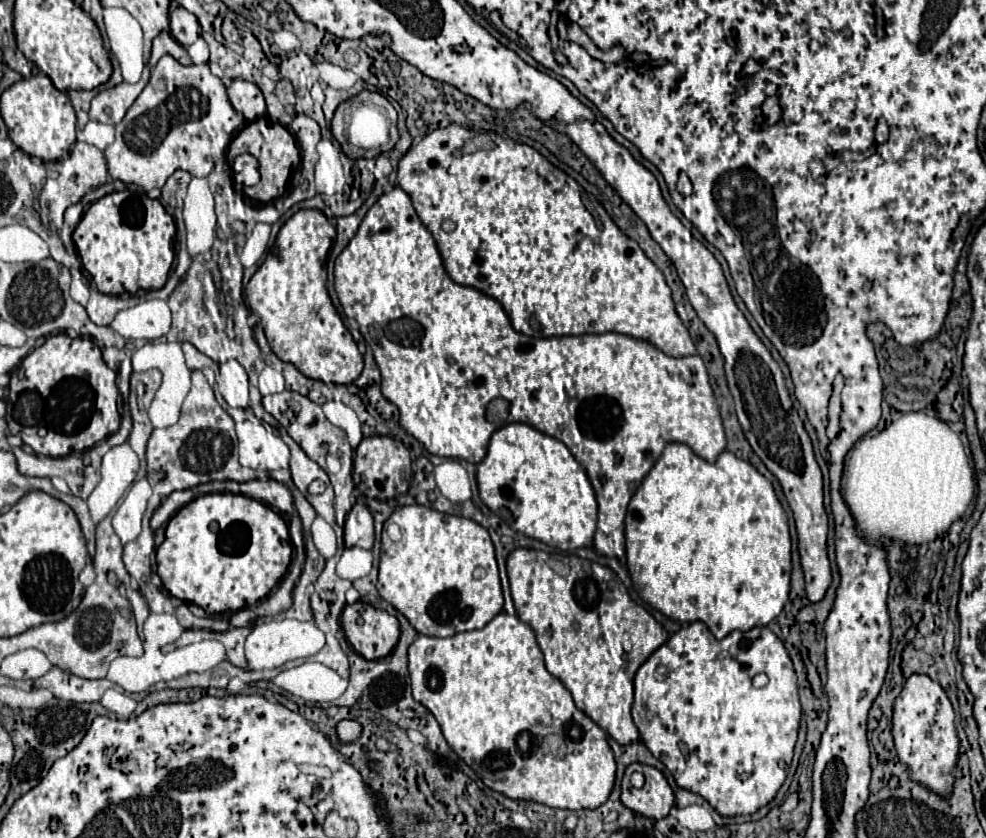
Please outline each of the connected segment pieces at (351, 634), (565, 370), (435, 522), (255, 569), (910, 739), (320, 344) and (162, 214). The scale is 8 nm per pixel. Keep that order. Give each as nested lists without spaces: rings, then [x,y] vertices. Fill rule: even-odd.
[[[357,601],[345,605],[341,627],[353,649],[365,659],[381,659],[389,655],[399,641],[399,621],[387,611]]]
[[[393,187],[391,191],[383,193],[377,199],[377,203],[363,217],[355,237],[349,241],[349,245],[343,249],[343,253],[337,257],[337,261],[335,261],[335,291],[337,291],[337,297],[339,297],[341,305],[343,305],[345,315],[353,317],[357,321],[361,335],[365,337],[367,345],[373,349],[375,361],[377,361],[381,377],[383,377],[381,391],[391,403],[395,403],[399,407],[401,427],[409,435],[413,435],[417,441],[421,441],[429,453],[439,455],[439,457],[453,457],[453,459],[457,457],[457,459],[465,459],[469,463],[479,463],[485,457],[485,449],[487,449],[487,443],[489,443],[493,431],[497,427],[501,427],[505,423],[513,423],[513,421],[521,421],[521,423],[533,425],[541,433],[547,433],[547,435],[559,439],[559,441],[563,441],[567,445],[567,449],[573,453],[573,457],[585,467],[587,475],[589,475],[589,481],[591,481],[591,485],[595,489],[595,497],[597,497],[597,503],[599,503],[599,521],[597,521],[597,529],[599,531],[595,531],[593,547],[595,547],[595,551],[599,555],[623,559],[623,555],[625,555],[625,513],[627,513],[627,503],[629,503],[633,491],[637,489],[637,485],[641,483],[641,479],[653,467],[655,459],[661,455],[661,451],[663,451],[667,441],[685,443],[699,457],[703,457],[707,461],[715,461],[717,455],[723,453],[725,447],[727,447],[725,433],[723,433],[723,423],[721,423],[721,415],[719,415],[719,407],[717,407],[713,391],[709,387],[707,369],[705,369],[703,359],[699,355],[687,355],[687,357],[675,359],[671,355],[665,355],[661,349],[657,349],[649,341],[635,339],[635,337],[629,337],[629,335],[623,335],[623,333],[561,335],[561,337],[547,337],[547,339],[535,339],[535,337],[527,337],[523,333],[517,333],[497,299],[477,291],[475,287],[463,287],[463,285],[455,283],[447,275],[433,235],[421,223],[421,219],[417,217],[417,213],[415,213],[415,209],[411,205],[409,195],[401,187]],[[585,403],[587,403],[587,435],[581,435],[581,427],[583,427],[583,419],[585,419]]]
[[[403,505],[385,521],[377,591],[385,601],[389,601],[399,613],[409,619],[417,633],[433,637],[451,637],[461,631],[481,629],[503,609],[495,549],[487,529],[473,519],[439,513],[423,505]],[[393,525],[399,529],[397,541],[389,535],[389,527]]]
[[[209,493],[181,507],[167,523],[165,541],[157,549],[157,573],[173,597],[203,607],[207,615],[231,613],[261,601],[287,573],[291,553],[287,523],[271,507],[245,495]]]
[[[913,673],[899,697],[893,703],[893,725],[891,735],[895,741],[897,757],[907,765],[909,779],[927,787],[937,797],[945,799],[953,791],[955,765],[959,759],[959,737],[955,731],[955,711],[949,697],[937,681],[929,675]]]
[[[301,209],[291,219],[285,221],[285,225],[279,229],[275,245],[267,253],[265,261],[257,269],[257,273],[249,279],[245,291],[247,291],[247,305],[249,309],[261,319],[263,331],[267,335],[267,341],[273,349],[273,353],[287,363],[293,363],[303,375],[311,379],[321,379],[323,383],[341,383],[349,385],[353,383],[361,371],[363,371],[363,357],[343,325],[337,309],[333,307],[329,293],[327,293],[327,253],[331,249],[331,243],[335,239],[335,227],[327,221],[323,211],[319,209]]]
[[[113,191],[99,201],[95,201],[79,221],[79,225],[73,231],[73,241],[79,249],[81,263],[93,277],[97,289],[101,293],[121,295],[123,289],[127,293],[137,293],[139,289],[159,289],[165,285],[169,269],[175,259],[173,251],[173,237],[175,237],[175,221],[165,211],[165,207],[157,199],[149,199],[145,191]]]

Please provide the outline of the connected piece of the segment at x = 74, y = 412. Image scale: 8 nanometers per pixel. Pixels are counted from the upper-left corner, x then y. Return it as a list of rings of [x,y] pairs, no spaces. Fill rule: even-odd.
[[[57,333],[45,339],[41,347],[35,347],[15,371],[11,371],[9,395],[7,395],[7,415],[5,421],[9,431],[23,439],[35,453],[49,457],[65,457],[71,453],[85,451],[119,429],[121,415],[117,411],[117,373],[109,369],[103,361],[101,349],[91,343],[91,339],[71,339],[65,333]],[[39,427],[47,429],[45,437],[39,437]]]

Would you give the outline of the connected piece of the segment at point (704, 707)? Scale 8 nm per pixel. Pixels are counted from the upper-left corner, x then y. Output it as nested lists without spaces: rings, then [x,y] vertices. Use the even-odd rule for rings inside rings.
[[[689,623],[663,643],[637,669],[633,721],[647,749],[673,773],[679,787],[695,791],[723,817],[751,815],[767,805],[787,777],[797,743],[802,708],[797,693],[797,677],[789,653],[781,639],[767,627],[751,631],[733,631],[725,639],[715,639],[705,623]],[[765,673],[767,685],[757,689],[753,677]],[[645,705],[655,711],[651,721],[645,719]]]

